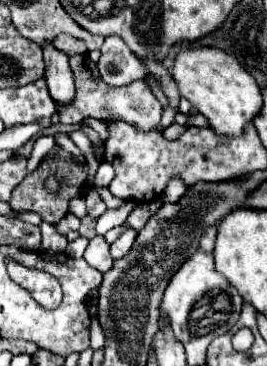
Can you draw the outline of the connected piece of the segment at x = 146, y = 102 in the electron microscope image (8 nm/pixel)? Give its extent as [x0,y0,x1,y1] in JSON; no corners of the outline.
[58,56,162,130]

